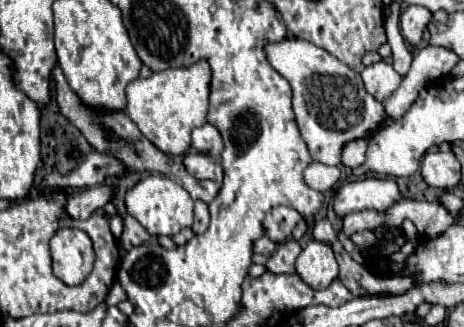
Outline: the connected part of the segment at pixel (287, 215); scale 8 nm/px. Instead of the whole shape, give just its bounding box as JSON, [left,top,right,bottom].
[264,207,302,243]

